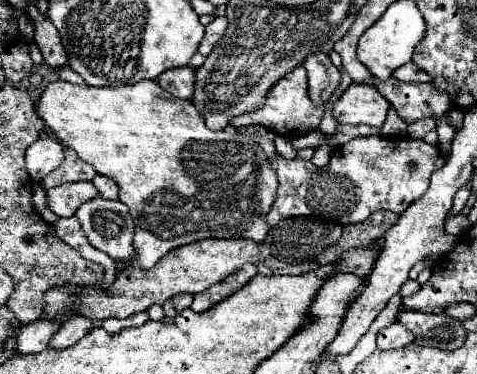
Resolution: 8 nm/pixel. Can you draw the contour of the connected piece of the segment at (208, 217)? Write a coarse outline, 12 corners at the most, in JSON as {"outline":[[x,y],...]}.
{"outline":[[53,81],[37,115],[121,187],[151,269],[265,239],[277,175],[157,81]]}

